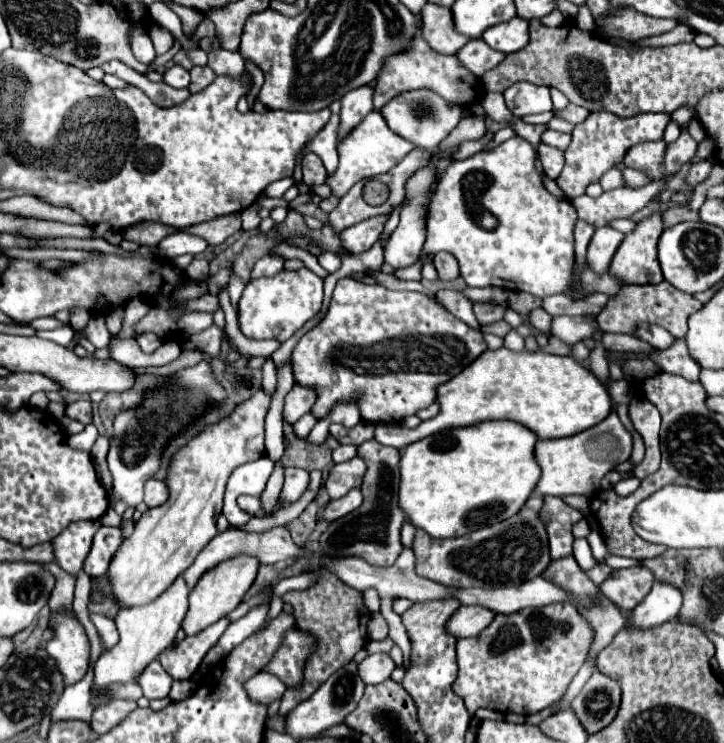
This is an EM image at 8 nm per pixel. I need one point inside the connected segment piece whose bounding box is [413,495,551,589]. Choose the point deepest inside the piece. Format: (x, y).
(516, 550)

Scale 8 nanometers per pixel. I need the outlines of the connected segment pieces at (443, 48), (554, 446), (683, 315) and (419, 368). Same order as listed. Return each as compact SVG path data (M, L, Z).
M427 3L421 11L423 19L423 37L427 43L443 53L443 55L455 55L471 37L463 37L461 33L455 33L455 23L451 17L451 9Z
M611 411L611 415L603 423L585 429L579 435L555 441L539 441L535 447L535 457L543 473L535 491L541 495L555 495L555 497L565 497L565 495L591 497L599 491L601 479L619 463L625 463L631 457L631 447L633 447L633 437L619 421L617 411Z
M667 281L659 285L627 285L619 293L619 297L615 297L615 301L611 299L607 307L597 315L597 323L603 331L613 333L633 333L637 323L655 323L665 327L667 331L675 331L675 337L685 337L689 315L693 315L701 307L703 303L699 303L693 295L675 289Z
M339 279L325 319L295 345L291 369L295 383L317 393L311 407L311 415L317 421L325 419L337 403L355 401L361 419L367 423L401 423L405 417L435 403L437 387L461 373L483 351L487 351L487 343L479 331L471 329L425 295L417 291L391 291L381 285L363 285L355 279Z

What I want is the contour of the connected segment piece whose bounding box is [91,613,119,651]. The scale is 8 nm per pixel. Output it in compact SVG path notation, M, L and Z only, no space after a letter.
M91 613L91 621L93 621L93 625L99 629L101 645L103 645L105 651L111 649L111 647L115 647L115 645L119 643L119 631L117 631L117 625L115 625L113 619L107 619L107 617L103 617L103 615Z

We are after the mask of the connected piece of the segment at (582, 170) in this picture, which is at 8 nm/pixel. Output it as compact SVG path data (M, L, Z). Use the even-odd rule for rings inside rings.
M607 111L591 113L583 123L575 125L571 133L571 143L565 149L565 165L557 183L567 193L569 199L575 199L585 193L585 187L593 181L599 181L599 177L611 169L615 163L623 161L625 153L643 141L657 141L663 137L663 131L669 123L669 115L665 113L641 113L635 117L617 117Z

